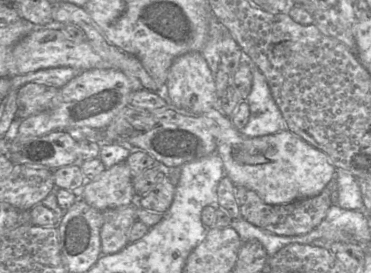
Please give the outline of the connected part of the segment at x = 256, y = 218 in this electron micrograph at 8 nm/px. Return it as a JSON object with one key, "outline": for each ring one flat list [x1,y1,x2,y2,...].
{"outline":[[337,180,336,183,327,185,320,194,314,197,280,205,266,204,254,191,243,186,235,186,235,195,240,215,247,222,276,235,295,236,307,234,324,220,332,206,333,189,337,190]]}

